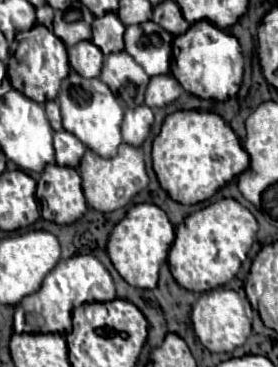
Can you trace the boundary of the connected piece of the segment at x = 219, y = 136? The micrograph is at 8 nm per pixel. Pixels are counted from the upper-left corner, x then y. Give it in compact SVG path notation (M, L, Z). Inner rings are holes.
M176 111L168 115L162 123L162 131L154 137L152 161L160 187L182 205L210 199L250 163L230 125L226 125L220 115L202 111Z

